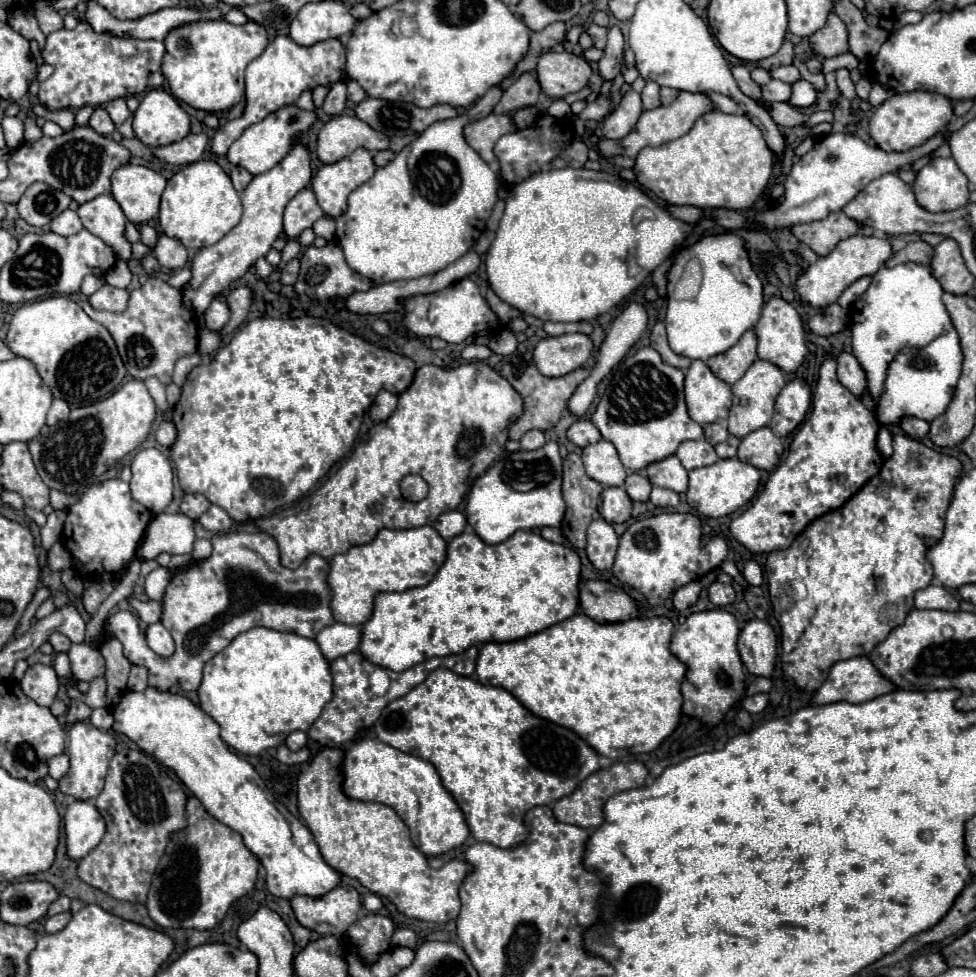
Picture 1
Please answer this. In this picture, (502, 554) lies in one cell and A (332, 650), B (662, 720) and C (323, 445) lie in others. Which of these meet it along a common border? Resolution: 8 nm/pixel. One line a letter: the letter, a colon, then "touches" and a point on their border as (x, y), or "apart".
A: touches (361, 637)
B: touches (532, 633)
C: apart

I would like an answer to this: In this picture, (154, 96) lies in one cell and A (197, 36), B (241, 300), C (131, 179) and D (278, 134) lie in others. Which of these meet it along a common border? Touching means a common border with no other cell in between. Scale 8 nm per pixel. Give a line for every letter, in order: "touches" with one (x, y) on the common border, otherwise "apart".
A: touches (172, 94)
B: apart
C: apart
D: apart

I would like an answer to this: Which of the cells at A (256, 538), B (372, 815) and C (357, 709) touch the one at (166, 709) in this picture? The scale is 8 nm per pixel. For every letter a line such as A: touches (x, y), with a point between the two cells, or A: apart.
A: touches (159, 689)
B: touches (318, 847)
C: apart

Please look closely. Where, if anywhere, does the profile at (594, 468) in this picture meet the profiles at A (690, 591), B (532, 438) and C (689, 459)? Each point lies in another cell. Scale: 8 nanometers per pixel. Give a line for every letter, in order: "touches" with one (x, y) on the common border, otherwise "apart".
A: apart
B: apart
C: apart

